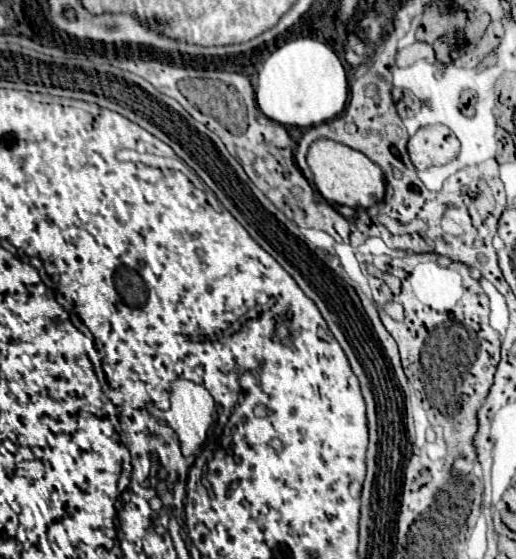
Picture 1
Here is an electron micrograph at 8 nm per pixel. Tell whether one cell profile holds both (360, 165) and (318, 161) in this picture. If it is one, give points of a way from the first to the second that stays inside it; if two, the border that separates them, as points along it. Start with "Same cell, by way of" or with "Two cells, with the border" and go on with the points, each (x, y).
Same cell, by way of (357, 168)

